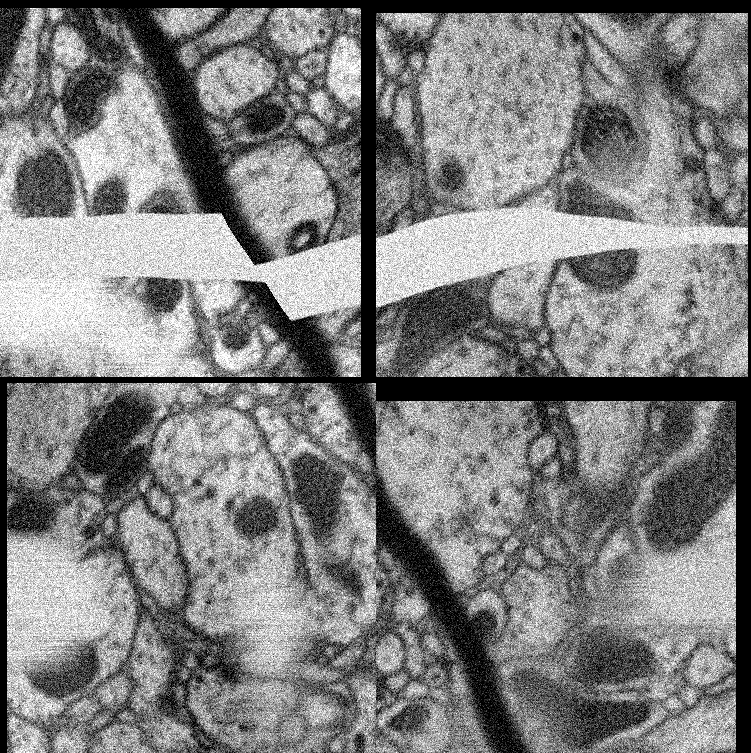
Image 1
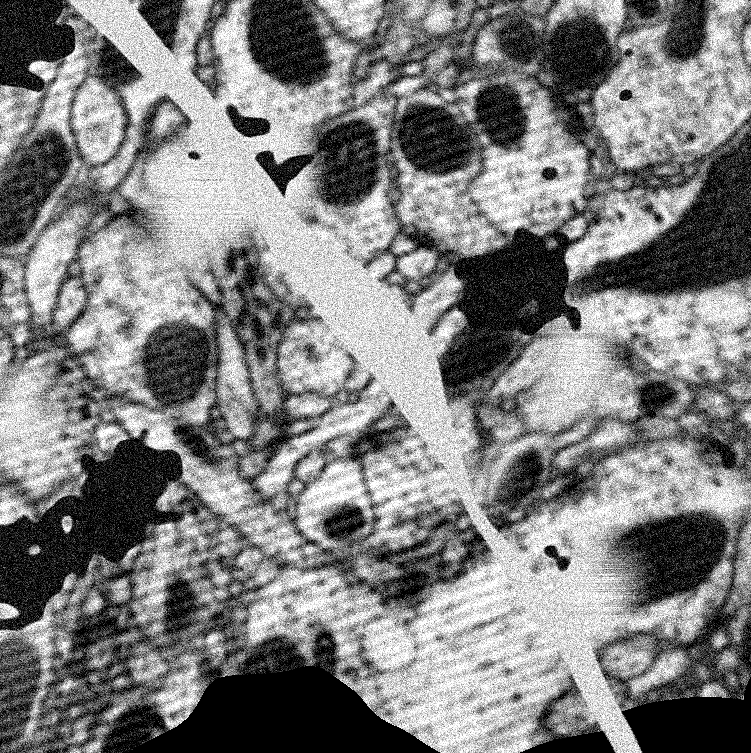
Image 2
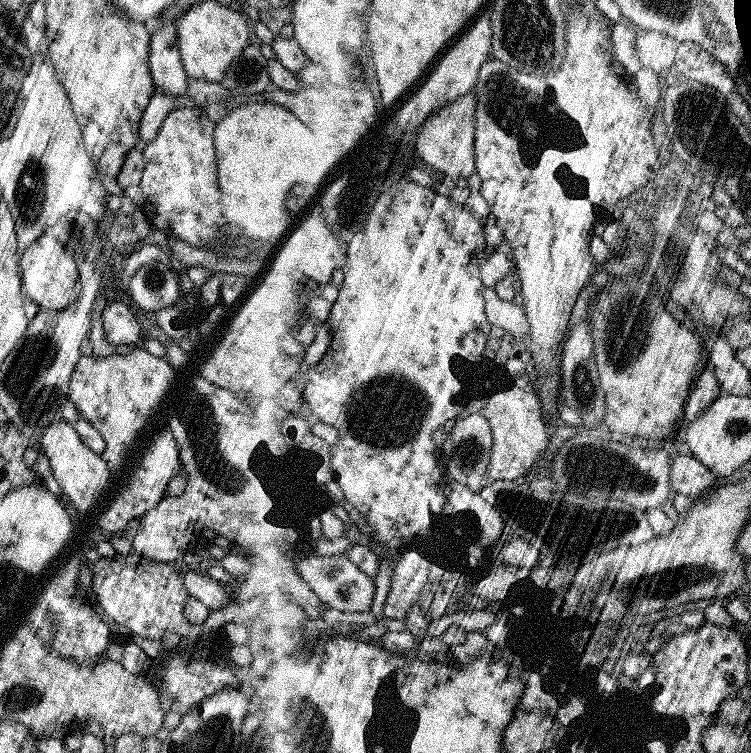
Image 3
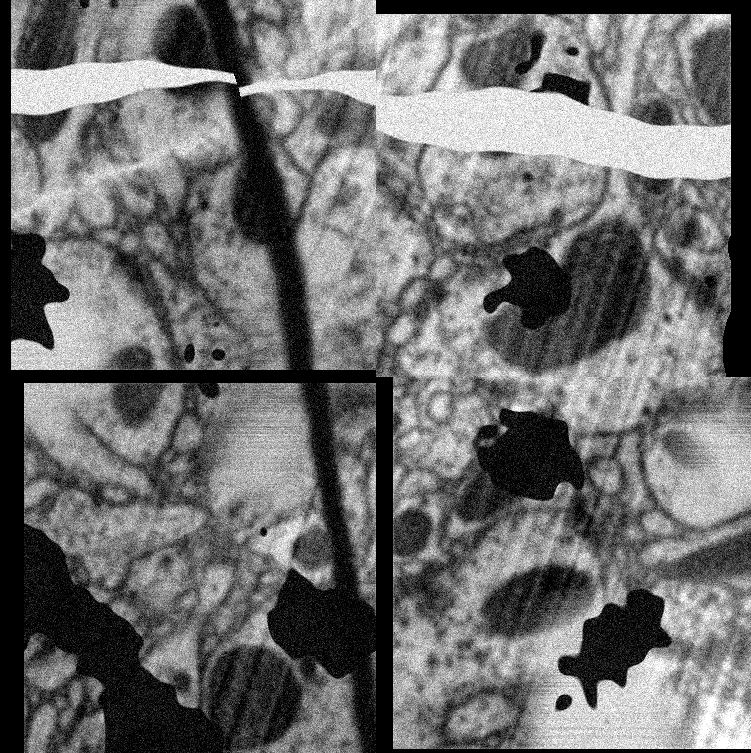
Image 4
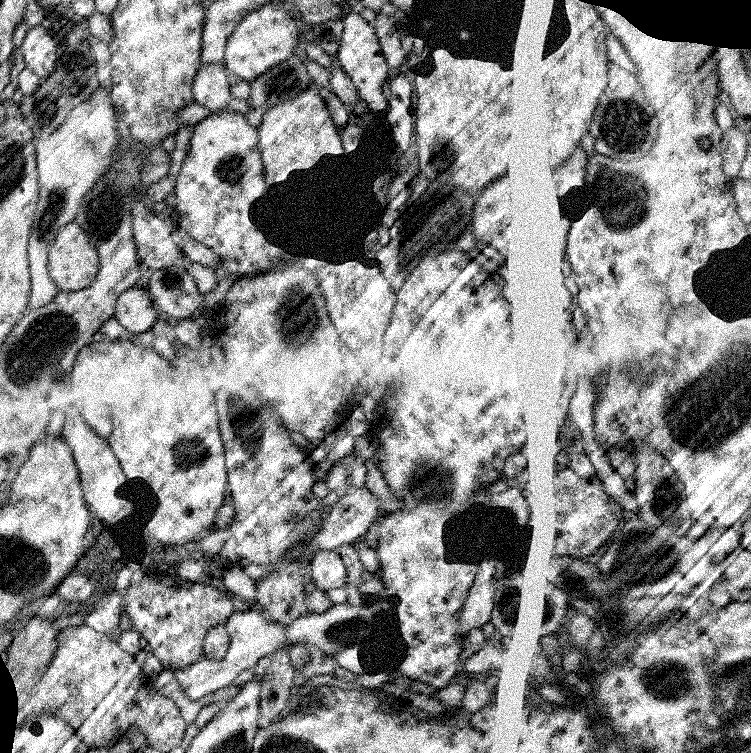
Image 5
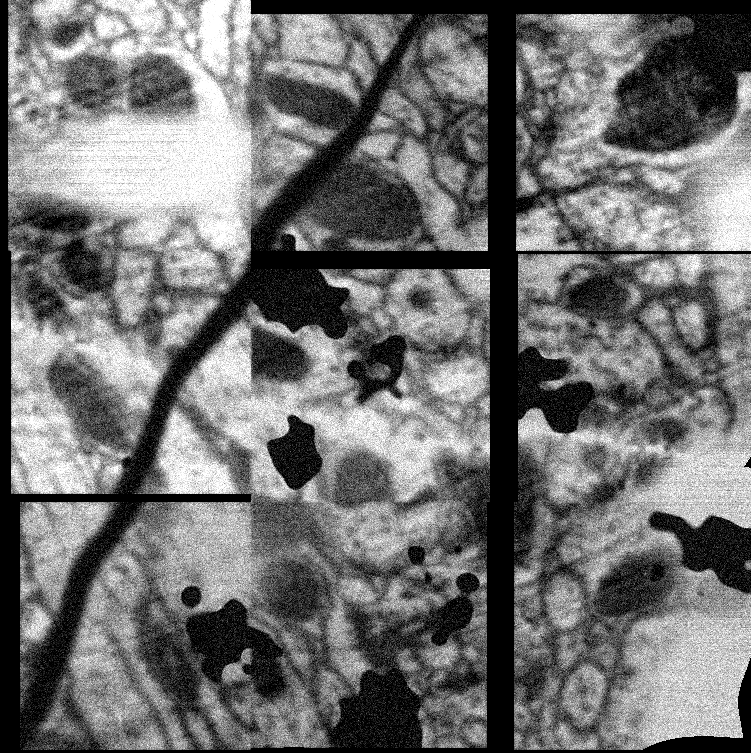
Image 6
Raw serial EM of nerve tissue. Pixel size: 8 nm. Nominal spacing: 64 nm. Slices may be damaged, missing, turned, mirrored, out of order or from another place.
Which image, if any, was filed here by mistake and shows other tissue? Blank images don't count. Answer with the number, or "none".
6

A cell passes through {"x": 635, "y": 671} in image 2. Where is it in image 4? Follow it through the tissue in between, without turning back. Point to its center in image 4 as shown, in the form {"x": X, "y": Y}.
{"x": 486, "y": 715}

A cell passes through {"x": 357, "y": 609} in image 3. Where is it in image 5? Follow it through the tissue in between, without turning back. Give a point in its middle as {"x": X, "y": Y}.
{"x": 353, "y": 636}

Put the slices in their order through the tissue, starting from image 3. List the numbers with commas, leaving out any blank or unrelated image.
3, 1, 5, 4, 2

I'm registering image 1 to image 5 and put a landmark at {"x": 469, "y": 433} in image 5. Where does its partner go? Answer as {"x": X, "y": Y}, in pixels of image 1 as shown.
{"x": 440, "y": 533}

